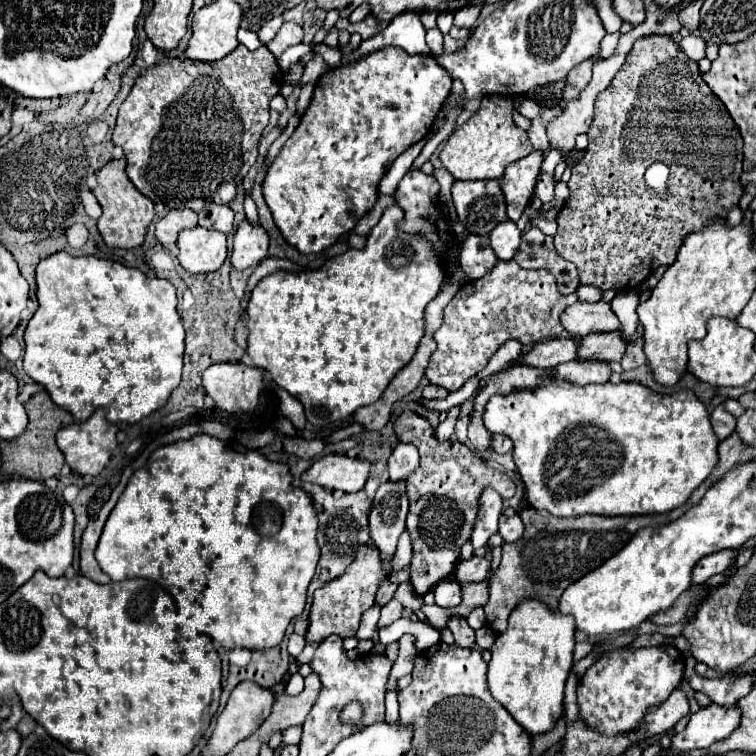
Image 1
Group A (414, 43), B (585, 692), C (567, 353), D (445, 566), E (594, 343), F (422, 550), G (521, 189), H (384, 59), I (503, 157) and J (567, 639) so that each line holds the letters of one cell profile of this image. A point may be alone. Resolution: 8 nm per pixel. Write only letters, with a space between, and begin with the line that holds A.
A
B
C
D F
E
G
H
I
J

